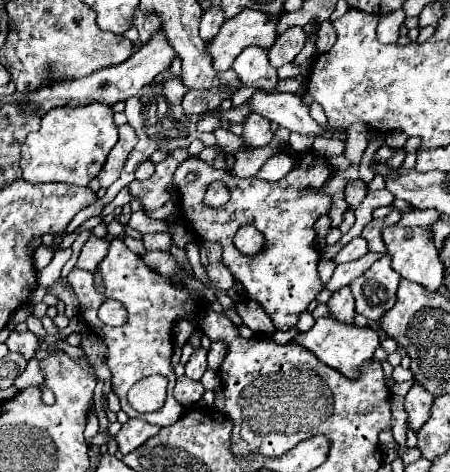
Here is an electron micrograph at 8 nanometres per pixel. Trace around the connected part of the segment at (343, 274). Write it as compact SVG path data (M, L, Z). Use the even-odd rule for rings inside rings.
M370 251L370 253L366 253L364 257L360 257L360 259L356 259L356 261L340 263L340 265L336 267L332 279L326 283L326 289L330 289L330 291L334 293L334 291L342 289L344 285L350 285L356 277L364 275L364 273L370 269L370 265L372 265L376 259L380 259L382 255L386 255L386 251L384 251L384 253L372 253L372 251Z

